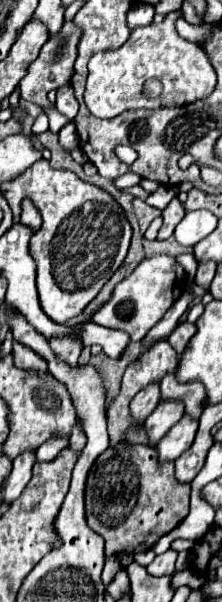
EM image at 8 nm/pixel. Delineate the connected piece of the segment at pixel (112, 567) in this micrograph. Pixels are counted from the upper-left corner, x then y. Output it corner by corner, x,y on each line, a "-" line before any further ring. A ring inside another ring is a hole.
107,558
105,560
105,568
103,568
103,574
101,574
101,580
103,580
103,584
105,586
109,586
111,584
111,578
117,574
121,570
121,564
119,564
119,560
117,558

